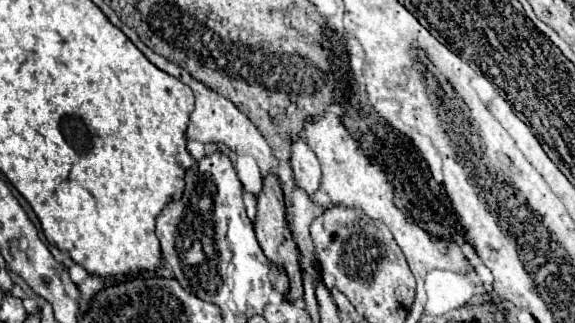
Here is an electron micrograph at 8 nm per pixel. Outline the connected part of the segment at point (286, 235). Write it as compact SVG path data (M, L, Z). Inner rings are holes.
M264 182L262 186L262 194L258 198L258 216L256 216L256 238L258 244L264 252L264 256L272 262L272 268L282 268L284 274L290 280L290 288L286 294L288 302L296 302L298 298L302 298L302 278L300 278L300 268L298 268L298 252L296 246L290 238L290 230L286 226L286 218L284 218L284 202L282 202L282 194L280 190L276 190L276 182Z

